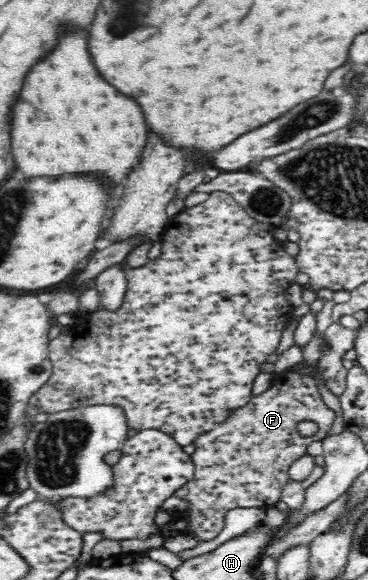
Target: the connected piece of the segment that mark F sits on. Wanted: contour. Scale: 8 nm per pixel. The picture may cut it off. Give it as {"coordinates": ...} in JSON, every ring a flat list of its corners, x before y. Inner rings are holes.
{"coordinates":[[283,372,277,375,274,379,274,384,272,384,267,391,264,391,259,395,253,395,253,397,250,399,250,402,248,402,248,405,244,405,242,408,237,408,237,410,234,410,230,416,226,418,226,422,224,422,224,424,211,432,201,434,198,436,198,438,196,438,196,440,194,440,193,445,195,446,195,451,191,454,192,462,195,464,194,476,189,481,186,481,186,484,183,484,180,488,178,488,178,490,173,492,173,496,176,496,176,498,180,498,180,500,184,500,184,502,186,502,186,508,182,512,170,513,171,518,173,520,181,520,182,522,185,522,187,527,183,530,183,532,187,532,187,534,192,536,192,538,195,538,198,543,208,542,208,540,216,538,216,536,222,532,222,529,225,525,225,514,228,512,228,510,232,510,233,508,265,509,274,505,276,501,279,501,281,498,282,487,291,479,289,475,290,465,294,463,296,459,299,459,304,453,306,453,306,448,308,448,312,442,316,442,317,440,322,441,328,436,328,432,330,432,330,428,332,428,334,420,336,420,334,411,332,411,332,409,330,409,328,405,324,403,322,394,318,389,318,385,311,376,294,372],[300,421,315,422,319,428,318,432,316,432,314,436,302,436,296,428,296,423]]}

